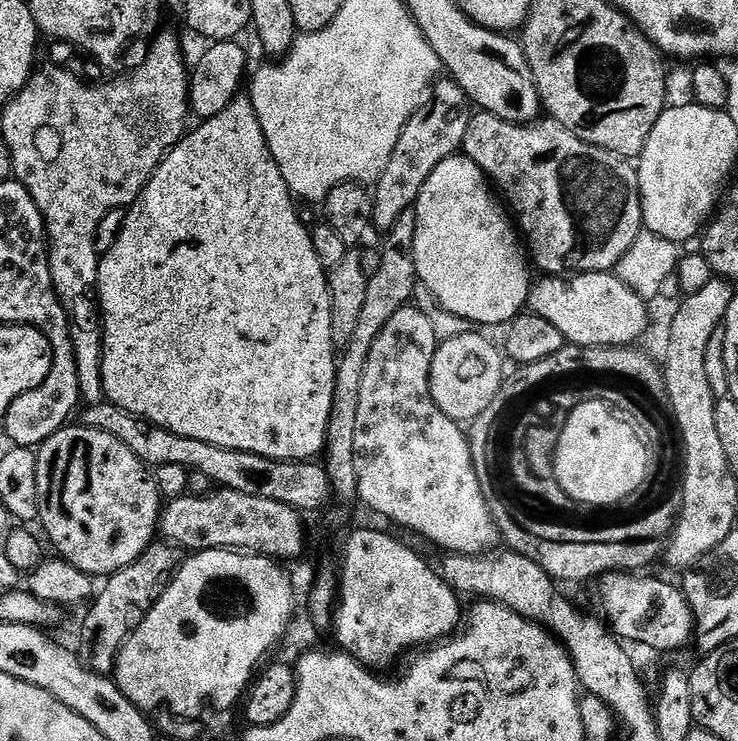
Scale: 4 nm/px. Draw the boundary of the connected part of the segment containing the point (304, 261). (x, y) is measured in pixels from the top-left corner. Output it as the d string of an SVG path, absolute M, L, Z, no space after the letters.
M241 94L236 96L230 102L230 106L226 106L226 110L222 110L222 114L214 114L214 118L197 123L197 125L197 128L193 132L191 129L187 135L171 148L163 162L158 165L156 173L152 175L151 180L149 180L143 192L140 193L135 204L127 209L124 226L120 229L114 246L109 252L103 253L100 262L100 273L98 274L98 303L102 313L102 327L104 329L104 353L102 354L104 395L111 403L122 406L122 410L126 410L135 416L140 416L143 420L154 422L158 426L162 426L179 436L194 438L198 442L206 442L219 448L229 448L230 450L238 450L239 452L258 454L262 458L270 458L271 460L311 461L313 458L316 458L316 455L323 448L325 451L326 439L330 434L328 418L332 413L332 398L334 386L336 385L336 365L338 363L337 353L332 353L334 337L332 334L332 307L330 306L330 294L328 293L328 272L325 269L324 263L318 258L318 254L314 254L314 242L312 241L311 231L307 227L304 229L303 222L296 217L296 208L292 205L294 197L288 191L286 182L282 178L282 174L270 154L268 143L262 134L258 118L254 114L251 95Z

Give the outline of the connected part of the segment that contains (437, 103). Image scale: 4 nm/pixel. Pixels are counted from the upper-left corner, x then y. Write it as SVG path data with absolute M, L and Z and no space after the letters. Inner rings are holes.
M451 78L437 79L431 89L431 96L432 101L421 112L413 111L409 115L407 122L404 123L404 129L401 130L399 136L395 137L390 148L390 150L398 150L399 147L400 150L404 150L400 154L406 154L406 158L396 158L396 162L404 162L404 164L418 162L422 176L428 176L442 161L461 151L470 119L470 111L468 112L470 101L464 91L456 85L455 80Z

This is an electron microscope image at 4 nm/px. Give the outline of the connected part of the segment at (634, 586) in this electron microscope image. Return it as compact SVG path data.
M611 572L609 576L599 577L600 600L608 615L607 623L621 641L633 640L656 652L676 652L693 639L692 608L677 585L675 588L664 580L655 580L648 575Z

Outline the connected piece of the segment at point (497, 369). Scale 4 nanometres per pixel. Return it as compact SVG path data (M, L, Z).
M468 330L472 332L462 332L460 334L456 334L444 341L444 339L437 345L436 352L434 354L434 361L431 362L430 366L430 382L428 383L428 386L430 388L431 392L431 400L434 402L436 406L442 411L448 418L450 418L452 421L459 423L459 424L468 424L472 421L476 420L477 417L479 417L482 413L487 412L489 408L490 402L496 400L497 392L501 388L501 382L504 377L504 373L506 368L503 368L502 362L504 363L503 355L501 354L501 351L499 350L499 347L496 345L496 347L486 338L484 338L480 334L476 334L474 330Z

